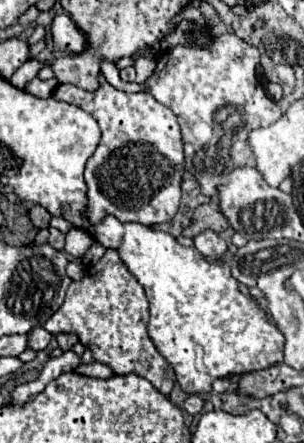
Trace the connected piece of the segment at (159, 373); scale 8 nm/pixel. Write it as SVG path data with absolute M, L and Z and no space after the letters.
M106 250L106 254L98 260L98 264L90 266L86 270L86 276L80 282L72 282L66 294L64 304L50 316L50 320L44 324L44 328L52 334L78 334L80 342L84 346L90 346L94 360L106 364L114 374L138 374L152 382L152 386L168 398L172 386L174 386L174 370L172 366L158 354L154 348L148 332L148 298L144 294L142 284L130 274L126 264L120 260L116 250Z

